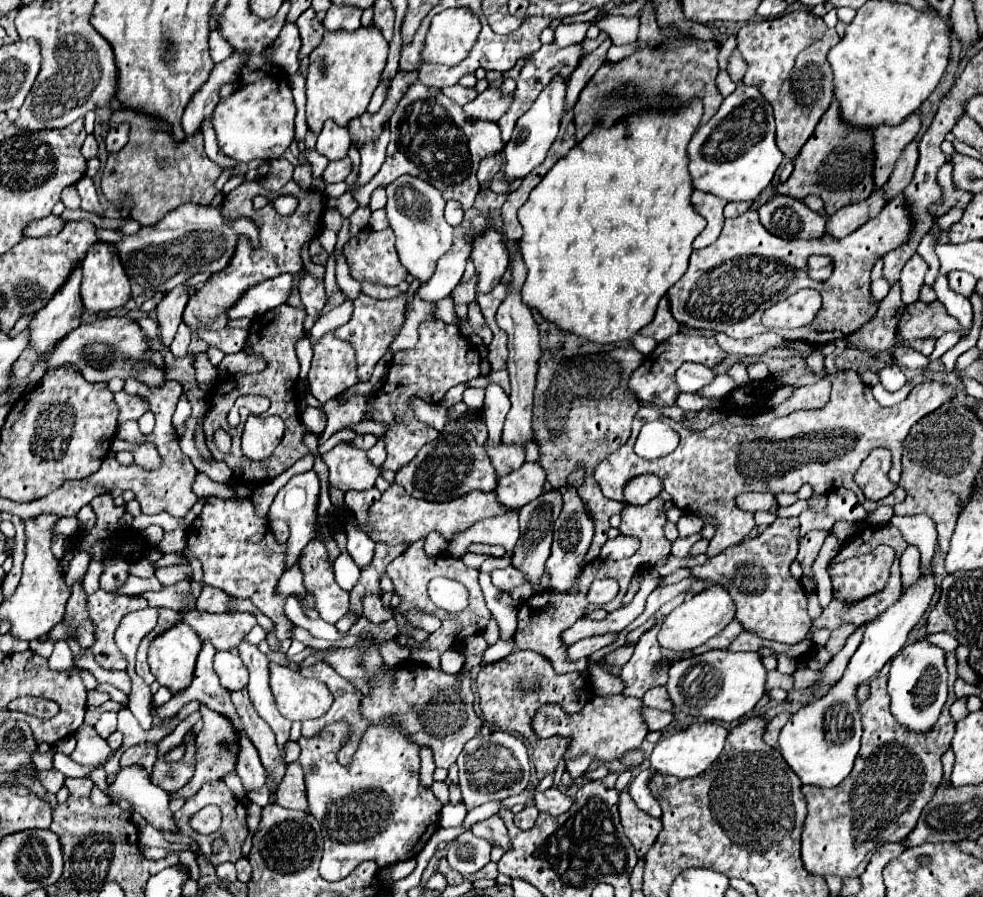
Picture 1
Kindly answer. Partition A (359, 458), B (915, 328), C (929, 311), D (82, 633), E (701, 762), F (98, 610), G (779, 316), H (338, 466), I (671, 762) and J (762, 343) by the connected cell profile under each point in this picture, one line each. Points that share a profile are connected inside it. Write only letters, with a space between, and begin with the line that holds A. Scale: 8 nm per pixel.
A H
B C
D
E I
F
G
J

